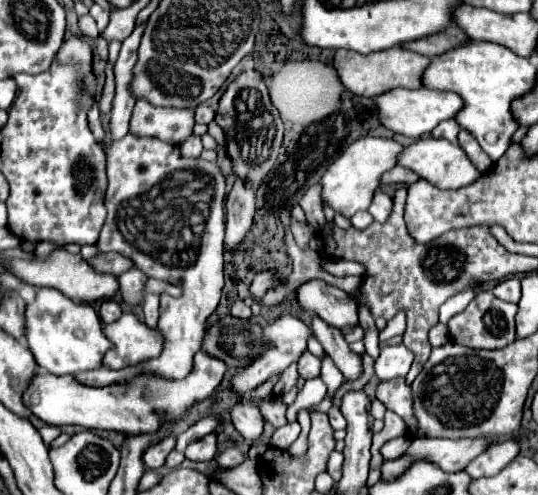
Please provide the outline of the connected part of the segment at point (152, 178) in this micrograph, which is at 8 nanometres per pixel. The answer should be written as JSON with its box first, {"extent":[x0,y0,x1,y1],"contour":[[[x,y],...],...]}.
{"extent":[76,134,224,386],"contour":[[[132,134],[106,148],[106,162],[108,190],[104,204],[108,218],[100,232],[98,248],[128,256],[150,278],[178,284],[182,296],[160,296],[158,332],[164,348],[158,358],[122,370],[98,368],[78,372],[76,378],[90,386],[128,384],[140,376],[182,380],[192,372],[194,354],[204,340],[206,320],[216,310],[224,286],[224,176],[214,162],[184,158],[180,148],[172,144],[162,144],[154,138],[136,138]]]}

